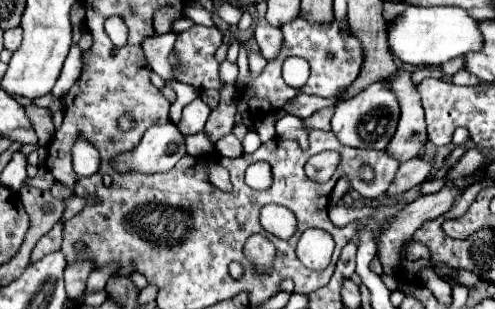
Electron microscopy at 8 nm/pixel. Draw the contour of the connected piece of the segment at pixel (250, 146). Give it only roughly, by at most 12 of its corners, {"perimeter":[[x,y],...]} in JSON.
{"perimeter":[[248,131],[242,143],[245,153],[261,146],[257,132]]}

